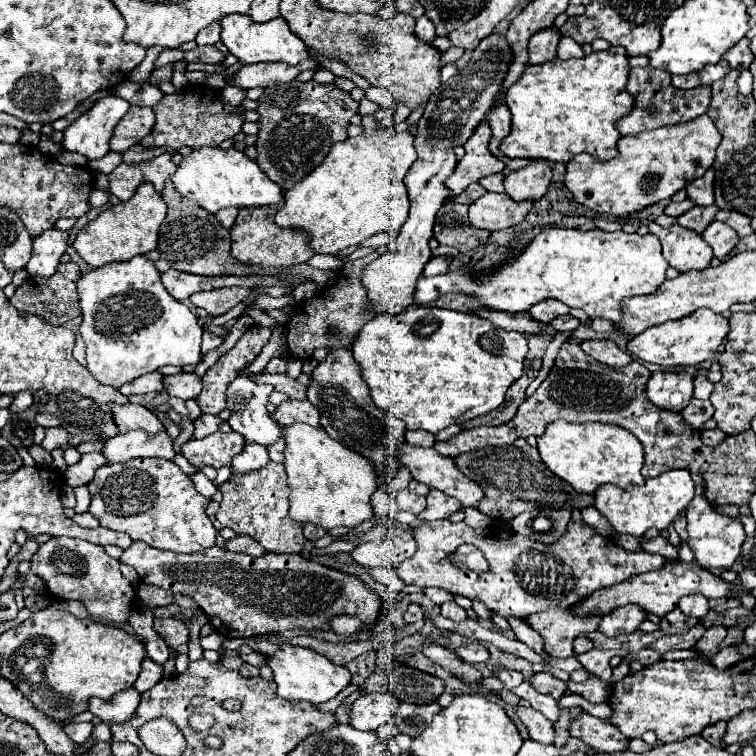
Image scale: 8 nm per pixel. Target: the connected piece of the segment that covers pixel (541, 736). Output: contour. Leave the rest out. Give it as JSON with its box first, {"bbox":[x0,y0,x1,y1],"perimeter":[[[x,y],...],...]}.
{"bbox":[515,705,555,745],"perimeter":[[[517,705],[515,713],[521,719],[521,723],[529,729],[531,739],[545,745],[553,745],[555,729],[553,729],[553,723],[543,713],[537,713],[533,707],[525,707],[525,705]]]}

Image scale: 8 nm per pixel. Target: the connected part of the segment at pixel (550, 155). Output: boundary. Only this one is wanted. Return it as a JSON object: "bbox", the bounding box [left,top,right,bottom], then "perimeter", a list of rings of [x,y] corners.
{"bbox":[501,47,635,163],"perimeter":[[[621,47],[593,51],[581,59],[527,65],[523,77],[505,95],[513,123],[511,133],[501,141],[501,151],[507,157],[559,163],[585,151],[599,161],[609,161],[617,155],[617,141],[621,139],[617,121],[629,115],[635,105],[635,97],[625,89],[629,71],[629,55]]]}

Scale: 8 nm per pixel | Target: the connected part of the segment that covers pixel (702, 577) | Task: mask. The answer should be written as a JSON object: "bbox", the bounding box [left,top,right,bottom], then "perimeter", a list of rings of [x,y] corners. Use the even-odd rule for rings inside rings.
{"bbox":[575,559,733,617],"perimeter":[[[677,559],[677,561],[667,561],[663,565],[663,569],[659,569],[659,571],[649,571],[649,573],[631,577],[623,583],[611,585],[607,589],[599,589],[593,595],[589,595],[585,601],[577,603],[575,609],[577,609],[579,615],[583,615],[583,613],[603,613],[603,615],[607,615],[615,607],[621,607],[621,605],[627,605],[627,603],[637,603],[647,613],[655,613],[655,615],[663,617],[665,613],[669,613],[677,607],[681,597],[691,595],[691,593],[701,593],[707,599],[727,599],[727,597],[731,597],[733,589],[719,575],[713,575],[707,569],[701,569],[695,561],[685,563],[685,561]]]}

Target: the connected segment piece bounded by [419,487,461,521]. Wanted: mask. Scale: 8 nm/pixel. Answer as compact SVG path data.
M431 487L429 493L427 493L427 509L419 515L419 519L427 519L427 521L447 519L447 517L451 517L459 509L461 509L461 505L459 505L457 499L447 497L445 493L441 493L441 491Z

